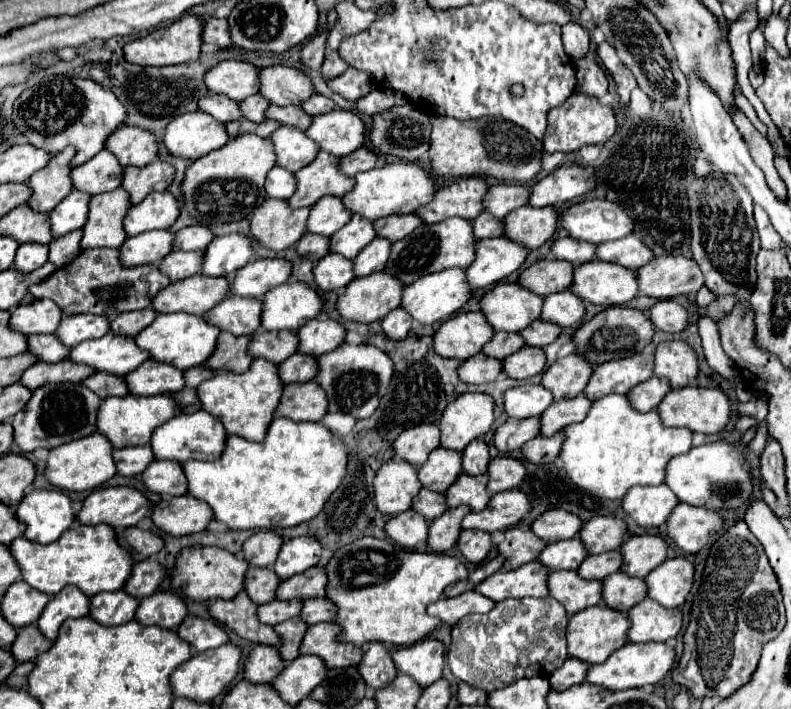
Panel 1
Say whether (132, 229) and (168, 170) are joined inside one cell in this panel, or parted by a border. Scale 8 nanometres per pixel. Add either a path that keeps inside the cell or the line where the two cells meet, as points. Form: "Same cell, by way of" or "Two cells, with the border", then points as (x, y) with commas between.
Two cells, with the border (133, 205), (142, 202), (142, 200), (144, 200), (144, 198), (147, 198), (148, 194), (151, 194), (152, 192), (166, 190)

